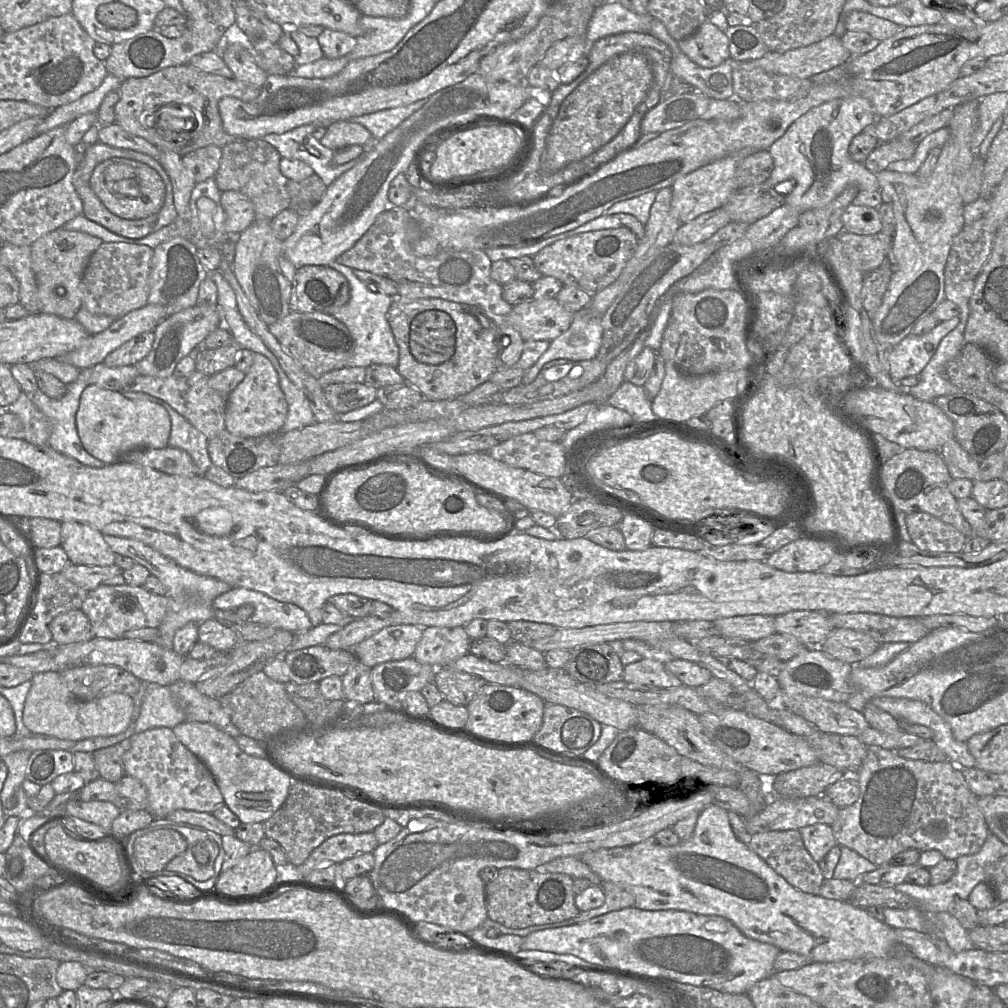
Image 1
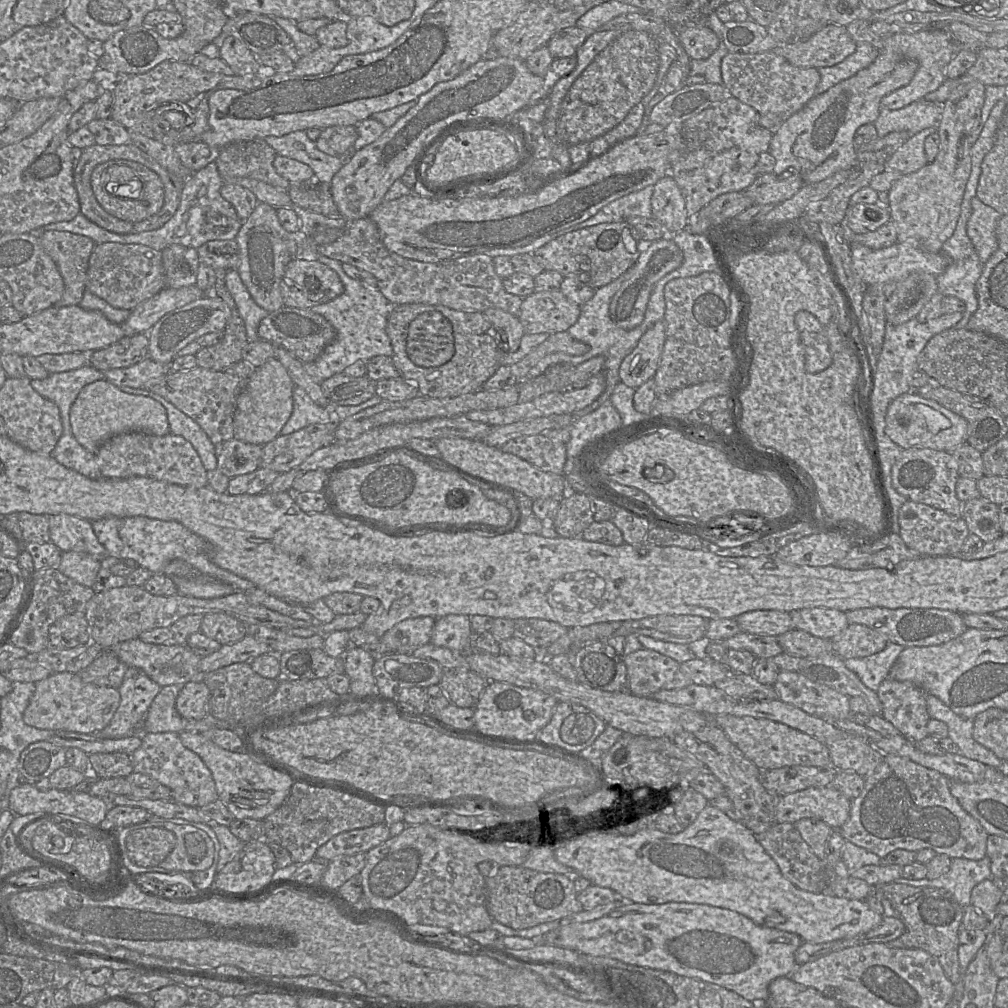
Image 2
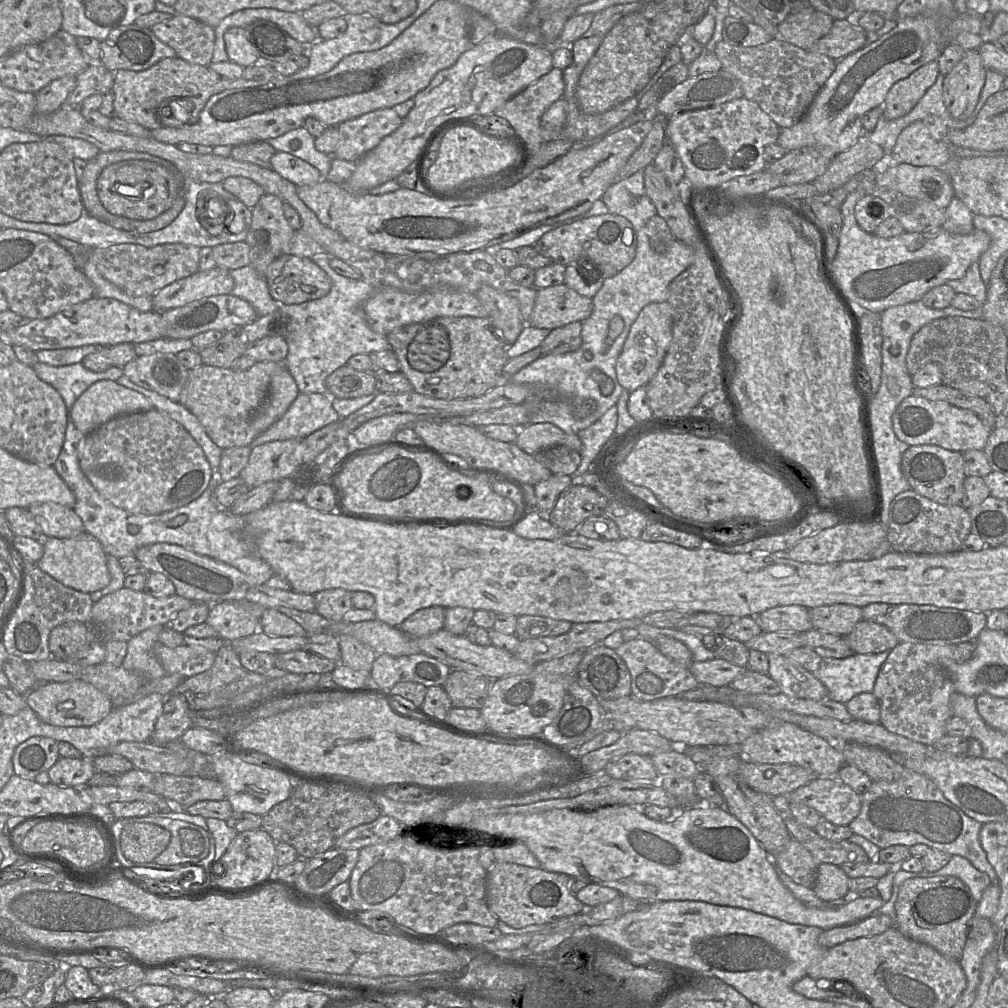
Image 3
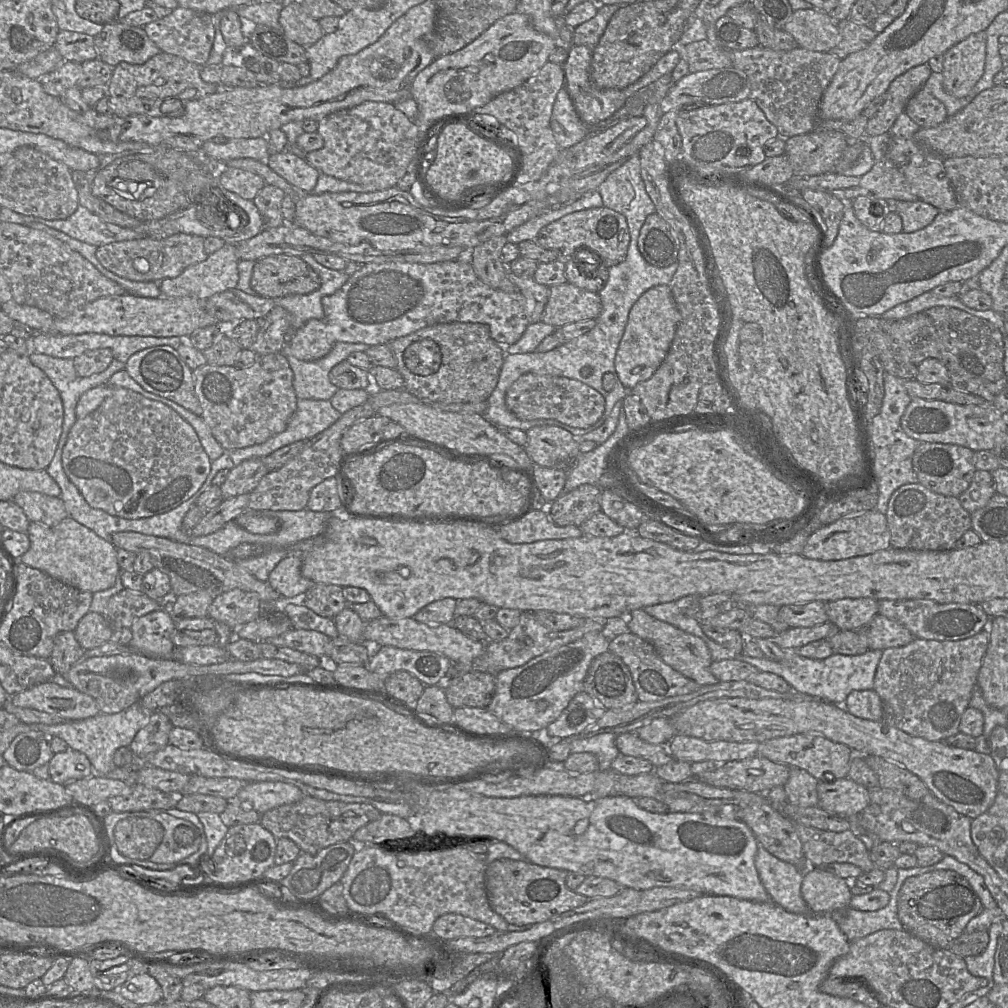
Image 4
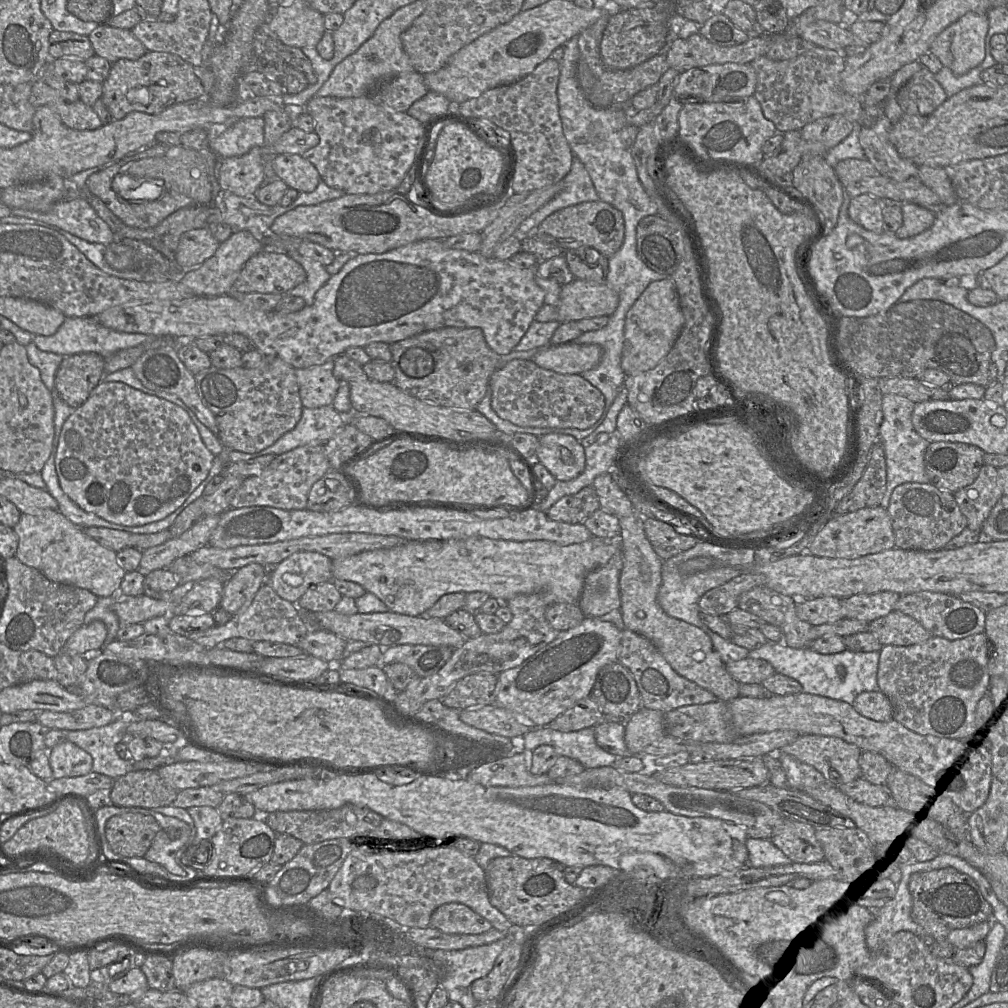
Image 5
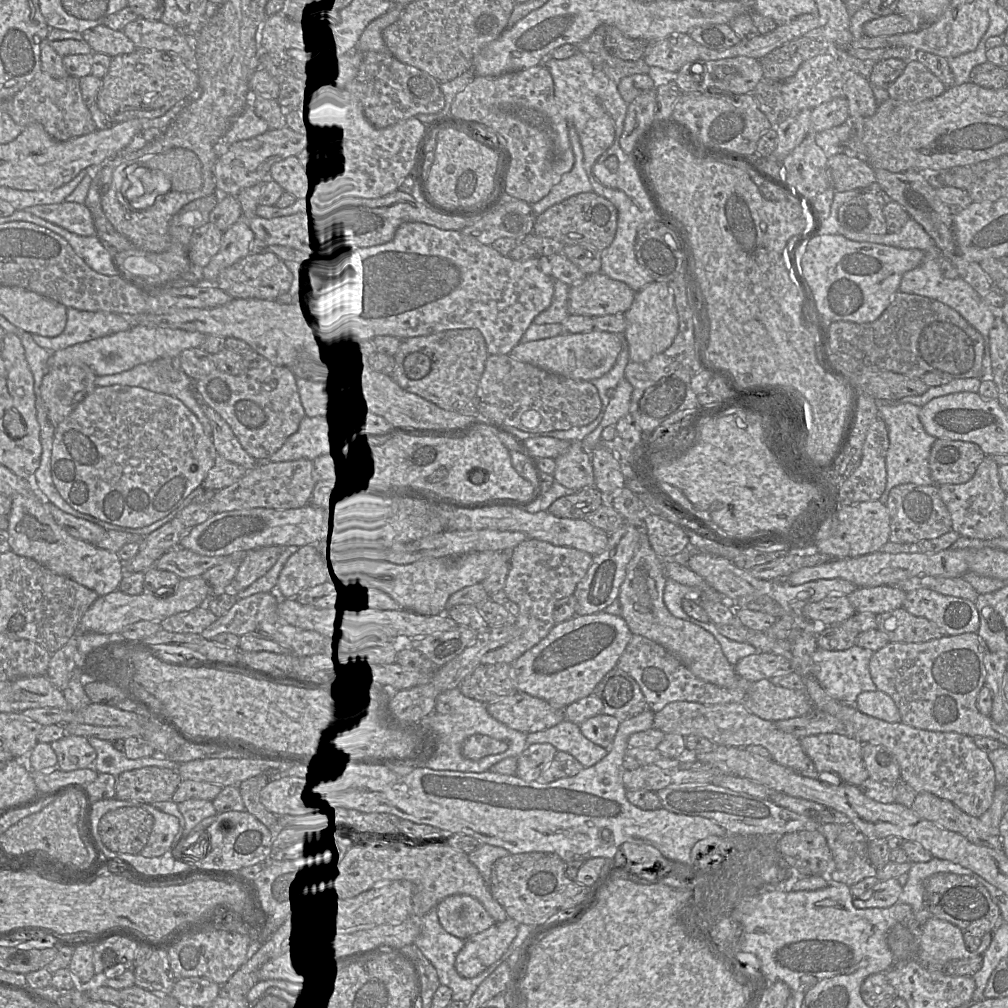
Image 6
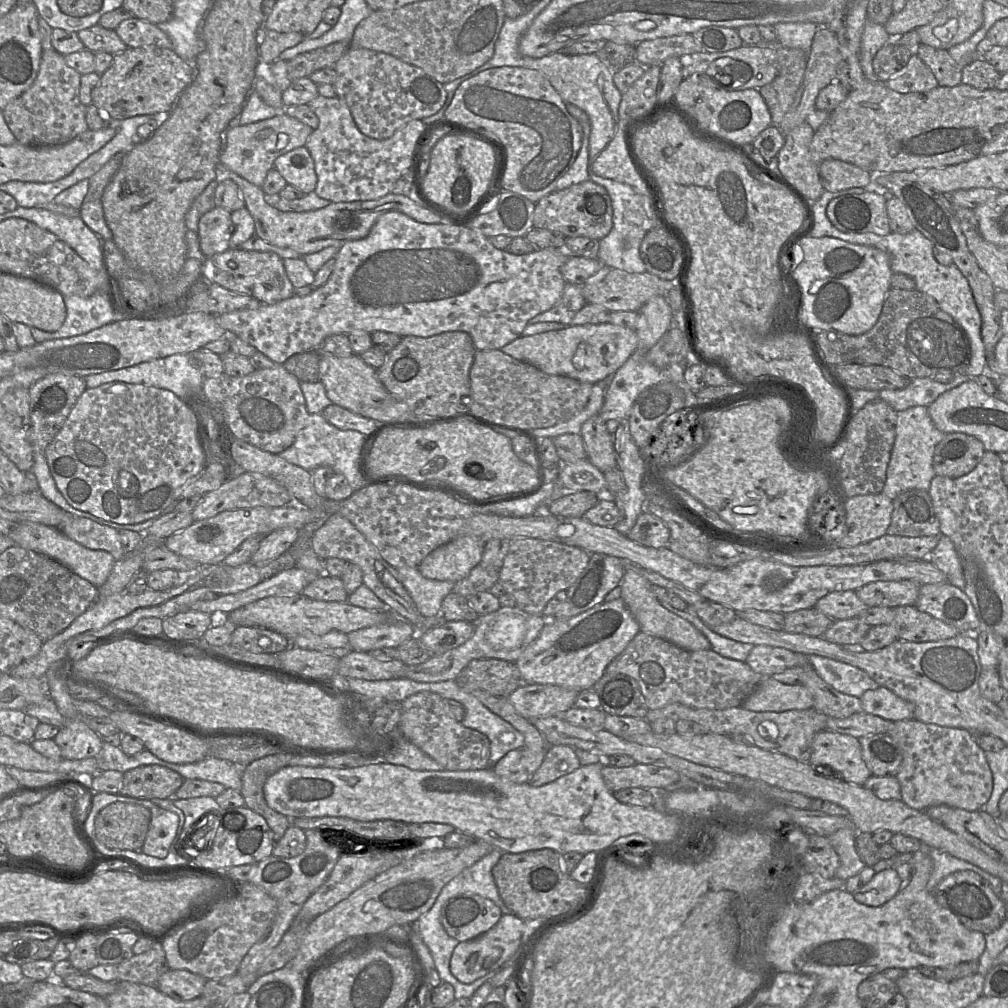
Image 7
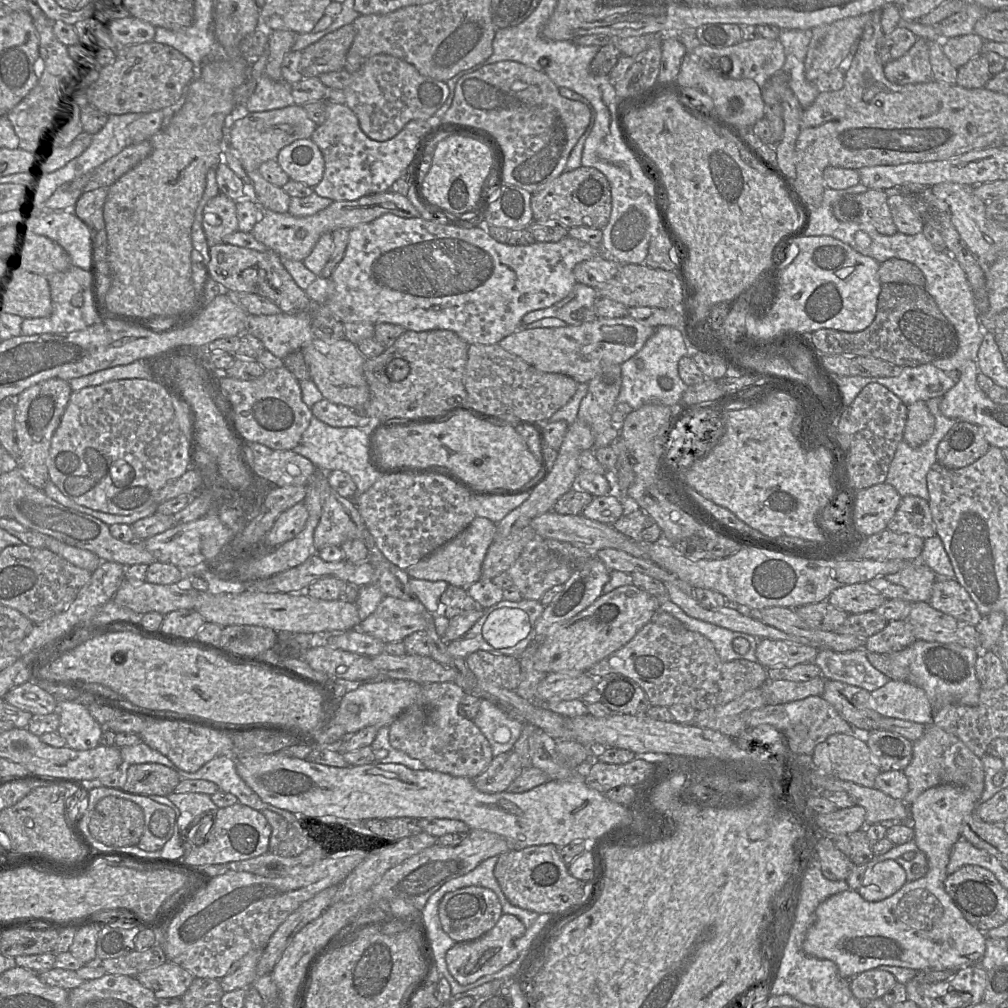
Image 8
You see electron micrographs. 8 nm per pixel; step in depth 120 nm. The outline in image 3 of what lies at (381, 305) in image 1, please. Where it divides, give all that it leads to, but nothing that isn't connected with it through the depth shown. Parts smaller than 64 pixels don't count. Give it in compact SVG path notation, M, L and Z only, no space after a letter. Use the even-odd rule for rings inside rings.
M325 253L315 254L311 258L331 280L328 294L301 304L279 305L290 319L285 337L288 344L285 367L302 393L328 394L326 378L337 368L346 365L352 356L390 349L387 335L371 328L363 310L364 302L376 288L363 279L351 279L338 274L329 265L329 258Z

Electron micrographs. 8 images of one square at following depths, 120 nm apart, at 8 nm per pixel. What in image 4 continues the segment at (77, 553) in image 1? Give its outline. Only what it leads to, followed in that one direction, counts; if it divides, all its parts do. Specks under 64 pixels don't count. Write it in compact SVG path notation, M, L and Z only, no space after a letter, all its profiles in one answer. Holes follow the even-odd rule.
M22 491L13 501L21 507L30 522L53 526L68 517L63 500L39 492Z

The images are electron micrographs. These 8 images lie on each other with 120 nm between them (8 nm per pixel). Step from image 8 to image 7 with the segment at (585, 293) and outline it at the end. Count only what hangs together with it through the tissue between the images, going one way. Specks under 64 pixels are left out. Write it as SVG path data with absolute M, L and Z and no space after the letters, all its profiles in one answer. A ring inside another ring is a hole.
M567 283L560 300L549 310L528 321L528 325L538 322L559 322L570 326L576 313L586 305L582 285Z

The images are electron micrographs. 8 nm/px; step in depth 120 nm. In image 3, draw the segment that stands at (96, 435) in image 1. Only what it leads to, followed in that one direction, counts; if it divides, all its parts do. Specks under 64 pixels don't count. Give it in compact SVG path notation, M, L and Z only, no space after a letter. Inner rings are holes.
M100 380L89 386L75 401L71 417L75 427L87 435L109 420L124 414L154 408L144 395L113 380Z

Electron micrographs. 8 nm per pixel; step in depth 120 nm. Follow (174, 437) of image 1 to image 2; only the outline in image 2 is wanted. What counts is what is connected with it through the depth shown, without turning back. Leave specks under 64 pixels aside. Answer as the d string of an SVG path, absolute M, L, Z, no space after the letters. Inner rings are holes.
M124 391L124 392L132 395L149 397L156 400L160 404L162 404L167 413L170 433L177 436L181 436L192 444L192 446L198 453L203 463L203 466L205 467L207 471L212 471L217 469L217 457L216 457L215 445L210 441L210 439L208 438L204 430L193 419L191 419L189 416L187 416L183 412L181 412L179 409L177 409L172 403L170 403L165 398L151 391L150 391L150 395L147 395L147 396L143 394L130 393L127 391Z

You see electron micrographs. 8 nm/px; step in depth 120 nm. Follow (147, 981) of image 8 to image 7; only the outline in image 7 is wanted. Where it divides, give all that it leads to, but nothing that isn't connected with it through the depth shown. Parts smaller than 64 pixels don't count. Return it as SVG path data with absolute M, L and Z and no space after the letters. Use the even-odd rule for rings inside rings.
M169 969L160 976L156 988L175 1001L188 1001L201 996L206 981L188 970Z

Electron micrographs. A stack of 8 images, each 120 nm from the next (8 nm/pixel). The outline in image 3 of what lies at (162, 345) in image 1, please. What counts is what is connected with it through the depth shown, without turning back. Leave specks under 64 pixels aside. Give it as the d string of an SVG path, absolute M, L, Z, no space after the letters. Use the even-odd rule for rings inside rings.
M231 293L210 296L161 312L163 338L191 339L193 336L209 330L225 332L242 328L244 325L252 323L257 317L257 313L247 301Z

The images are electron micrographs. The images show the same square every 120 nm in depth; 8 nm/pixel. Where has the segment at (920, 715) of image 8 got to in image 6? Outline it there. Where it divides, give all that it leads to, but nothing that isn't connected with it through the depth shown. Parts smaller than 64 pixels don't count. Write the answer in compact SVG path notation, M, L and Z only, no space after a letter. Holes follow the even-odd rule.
M876 690L858 695L855 707L862 713L886 722L901 722L901 715L894 700L886 693Z

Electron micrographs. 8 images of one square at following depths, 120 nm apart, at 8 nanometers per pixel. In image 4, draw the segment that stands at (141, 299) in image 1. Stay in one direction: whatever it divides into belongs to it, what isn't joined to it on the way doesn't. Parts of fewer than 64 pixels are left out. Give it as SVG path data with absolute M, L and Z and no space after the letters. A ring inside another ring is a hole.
M177 233L166 238L140 236L134 240L113 242L96 249L100 264L110 272L137 282L157 282L180 275L188 267L204 261L209 255L204 250L204 238Z

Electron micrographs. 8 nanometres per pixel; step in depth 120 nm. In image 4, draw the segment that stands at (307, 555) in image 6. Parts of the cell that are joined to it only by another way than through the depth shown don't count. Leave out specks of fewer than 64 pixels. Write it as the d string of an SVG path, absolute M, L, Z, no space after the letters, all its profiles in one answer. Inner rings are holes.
M287 554L271 571L267 583L285 601L300 600L313 584L301 573L302 554Z

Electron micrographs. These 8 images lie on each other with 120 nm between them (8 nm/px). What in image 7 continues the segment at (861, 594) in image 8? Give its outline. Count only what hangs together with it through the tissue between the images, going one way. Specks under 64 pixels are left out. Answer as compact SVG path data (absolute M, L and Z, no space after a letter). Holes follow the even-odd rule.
M854 590L830 592L819 599L814 607L832 620L859 617L868 608Z

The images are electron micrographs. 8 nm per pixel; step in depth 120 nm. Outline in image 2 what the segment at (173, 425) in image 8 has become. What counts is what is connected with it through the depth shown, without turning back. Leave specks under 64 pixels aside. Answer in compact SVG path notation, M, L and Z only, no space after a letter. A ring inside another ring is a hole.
M127 432L106 441L95 454L100 476L109 479L148 477L181 486L202 488L208 485L207 470L192 446L181 436L168 433L155 436L142 432Z

